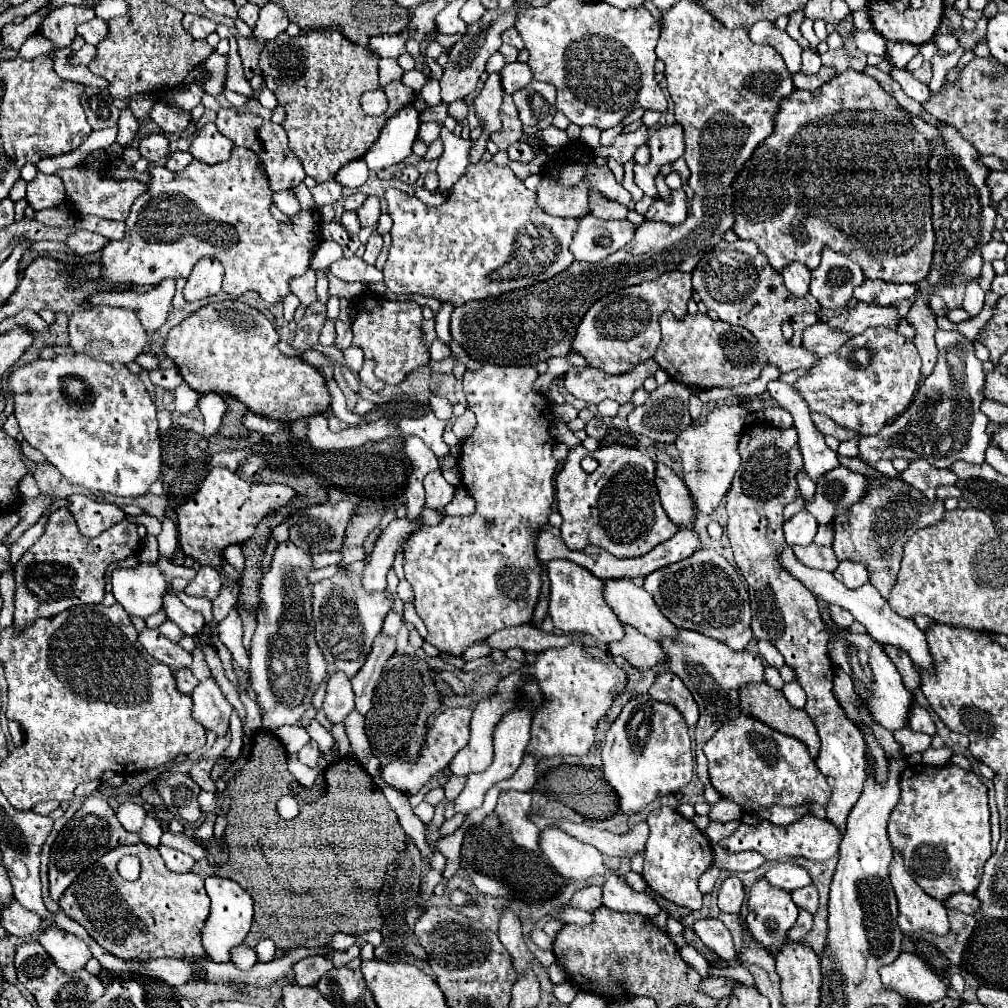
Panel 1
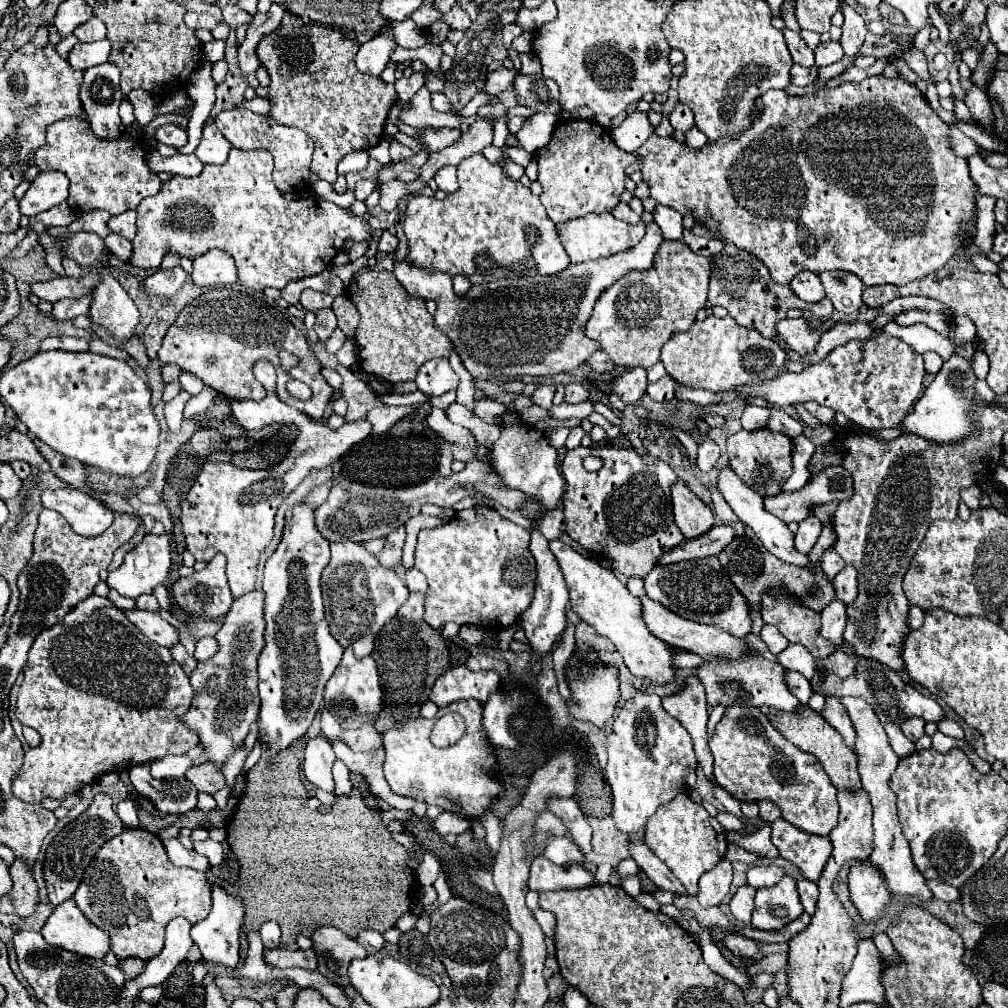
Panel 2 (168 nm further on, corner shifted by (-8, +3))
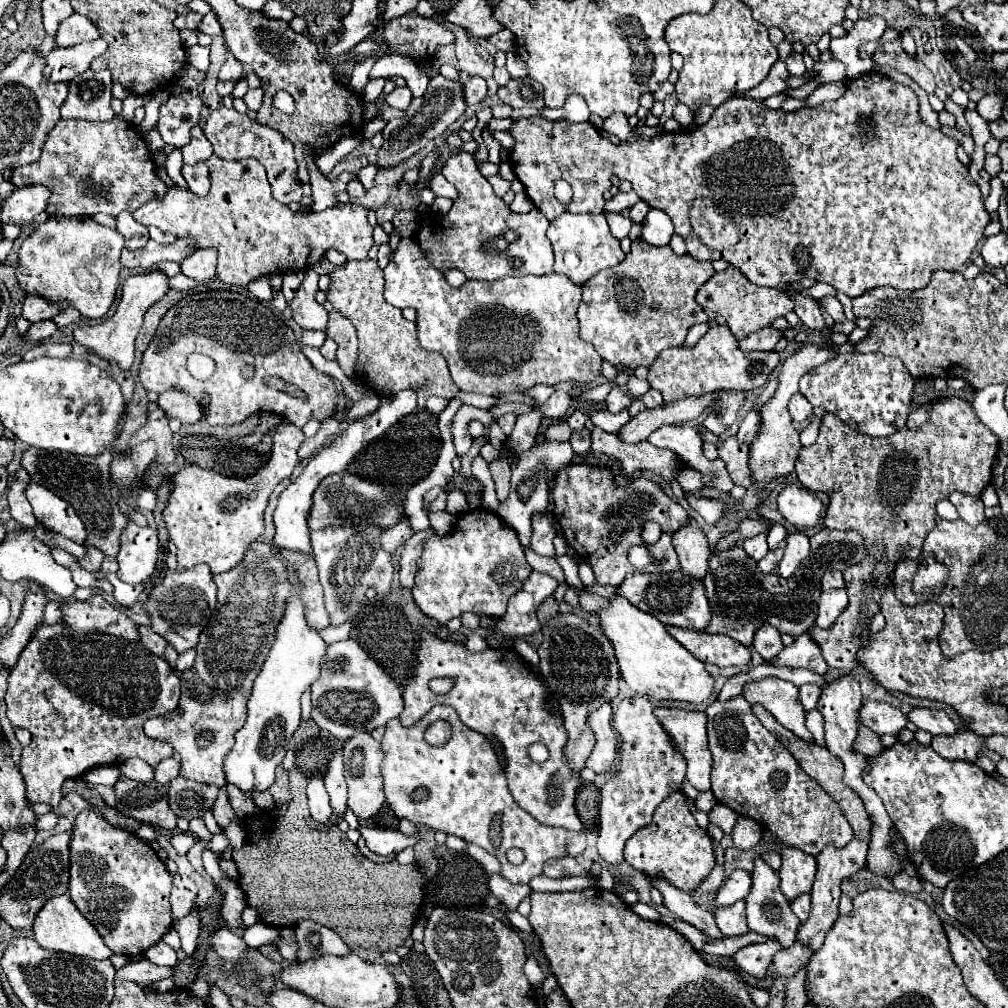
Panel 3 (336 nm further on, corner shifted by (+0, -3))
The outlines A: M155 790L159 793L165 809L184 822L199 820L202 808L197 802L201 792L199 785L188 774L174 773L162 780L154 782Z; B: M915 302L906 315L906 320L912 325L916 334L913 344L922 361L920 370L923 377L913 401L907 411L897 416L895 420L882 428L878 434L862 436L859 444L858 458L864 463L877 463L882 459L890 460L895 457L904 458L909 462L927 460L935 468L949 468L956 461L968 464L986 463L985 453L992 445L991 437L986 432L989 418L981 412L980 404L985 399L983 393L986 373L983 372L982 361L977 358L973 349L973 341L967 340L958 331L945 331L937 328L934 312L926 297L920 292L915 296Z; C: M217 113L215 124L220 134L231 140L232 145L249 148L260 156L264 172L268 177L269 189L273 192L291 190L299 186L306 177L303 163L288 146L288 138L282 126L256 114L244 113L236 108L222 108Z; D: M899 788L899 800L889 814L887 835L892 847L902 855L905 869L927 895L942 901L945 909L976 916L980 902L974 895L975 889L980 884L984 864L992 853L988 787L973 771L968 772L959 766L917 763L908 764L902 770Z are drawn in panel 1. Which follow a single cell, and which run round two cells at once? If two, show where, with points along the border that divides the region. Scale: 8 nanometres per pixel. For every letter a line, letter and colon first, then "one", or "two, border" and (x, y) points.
A: one
B: two, border (937, 328), (933, 336), (934, 344), (937, 348), (936, 362), (932, 372), (923, 378)
C: one
D: two, border (973, 894), (958, 891), (941, 900)

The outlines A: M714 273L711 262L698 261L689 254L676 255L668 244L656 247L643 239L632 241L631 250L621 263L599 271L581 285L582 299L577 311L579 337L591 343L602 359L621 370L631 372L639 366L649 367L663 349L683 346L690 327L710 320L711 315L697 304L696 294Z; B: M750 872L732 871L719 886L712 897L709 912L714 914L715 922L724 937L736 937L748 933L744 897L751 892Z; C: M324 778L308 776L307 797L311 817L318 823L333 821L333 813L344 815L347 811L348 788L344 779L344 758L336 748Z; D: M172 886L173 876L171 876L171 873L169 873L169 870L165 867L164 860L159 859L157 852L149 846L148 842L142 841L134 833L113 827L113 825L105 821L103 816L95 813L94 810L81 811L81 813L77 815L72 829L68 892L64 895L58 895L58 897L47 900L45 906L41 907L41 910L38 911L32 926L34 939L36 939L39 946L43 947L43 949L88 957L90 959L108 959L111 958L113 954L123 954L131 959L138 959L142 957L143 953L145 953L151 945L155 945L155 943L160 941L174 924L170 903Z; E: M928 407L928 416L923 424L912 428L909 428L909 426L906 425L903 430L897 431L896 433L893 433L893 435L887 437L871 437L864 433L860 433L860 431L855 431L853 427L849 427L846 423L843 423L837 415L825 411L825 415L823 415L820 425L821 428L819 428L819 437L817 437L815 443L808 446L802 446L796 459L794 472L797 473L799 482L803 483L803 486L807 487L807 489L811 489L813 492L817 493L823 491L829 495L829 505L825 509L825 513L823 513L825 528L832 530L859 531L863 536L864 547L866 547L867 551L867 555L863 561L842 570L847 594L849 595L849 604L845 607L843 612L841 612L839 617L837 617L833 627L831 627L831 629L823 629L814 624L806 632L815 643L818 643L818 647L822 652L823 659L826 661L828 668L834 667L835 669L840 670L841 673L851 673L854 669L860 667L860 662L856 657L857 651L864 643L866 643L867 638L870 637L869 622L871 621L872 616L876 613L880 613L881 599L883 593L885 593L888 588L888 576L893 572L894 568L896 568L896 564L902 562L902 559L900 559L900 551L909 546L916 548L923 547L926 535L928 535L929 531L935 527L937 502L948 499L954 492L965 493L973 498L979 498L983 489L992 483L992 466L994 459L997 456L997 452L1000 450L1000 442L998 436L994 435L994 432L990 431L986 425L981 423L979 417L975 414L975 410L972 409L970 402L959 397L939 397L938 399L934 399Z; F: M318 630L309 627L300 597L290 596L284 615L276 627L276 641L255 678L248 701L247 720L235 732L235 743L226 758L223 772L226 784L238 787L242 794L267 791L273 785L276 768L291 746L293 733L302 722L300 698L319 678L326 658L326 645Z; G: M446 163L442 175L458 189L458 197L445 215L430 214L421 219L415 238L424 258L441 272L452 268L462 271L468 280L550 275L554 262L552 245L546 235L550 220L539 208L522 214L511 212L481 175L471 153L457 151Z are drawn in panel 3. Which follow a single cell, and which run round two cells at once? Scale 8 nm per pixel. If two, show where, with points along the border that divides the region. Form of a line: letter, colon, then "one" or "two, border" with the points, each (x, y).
A: one
B: two, border (743, 900), (740, 899), (729, 906), (719, 908), (714, 913)
C: two, border (323, 779), (323, 785), (329, 797), (330, 806), (334, 810)
D: two, border (68, 891), (74, 906), (113, 953)
E: one
F: one
G: one

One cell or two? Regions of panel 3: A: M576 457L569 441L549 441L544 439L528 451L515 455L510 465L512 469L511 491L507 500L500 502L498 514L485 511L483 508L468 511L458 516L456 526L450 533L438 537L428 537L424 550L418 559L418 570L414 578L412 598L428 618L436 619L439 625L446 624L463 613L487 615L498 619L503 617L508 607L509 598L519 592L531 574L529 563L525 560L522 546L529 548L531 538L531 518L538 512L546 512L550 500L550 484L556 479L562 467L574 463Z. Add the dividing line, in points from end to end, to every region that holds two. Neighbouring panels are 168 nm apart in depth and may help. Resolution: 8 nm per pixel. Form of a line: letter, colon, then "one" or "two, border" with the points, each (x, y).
A: two, border (497, 516), (501, 517), (515, 531), (516, 537), (522, 545)

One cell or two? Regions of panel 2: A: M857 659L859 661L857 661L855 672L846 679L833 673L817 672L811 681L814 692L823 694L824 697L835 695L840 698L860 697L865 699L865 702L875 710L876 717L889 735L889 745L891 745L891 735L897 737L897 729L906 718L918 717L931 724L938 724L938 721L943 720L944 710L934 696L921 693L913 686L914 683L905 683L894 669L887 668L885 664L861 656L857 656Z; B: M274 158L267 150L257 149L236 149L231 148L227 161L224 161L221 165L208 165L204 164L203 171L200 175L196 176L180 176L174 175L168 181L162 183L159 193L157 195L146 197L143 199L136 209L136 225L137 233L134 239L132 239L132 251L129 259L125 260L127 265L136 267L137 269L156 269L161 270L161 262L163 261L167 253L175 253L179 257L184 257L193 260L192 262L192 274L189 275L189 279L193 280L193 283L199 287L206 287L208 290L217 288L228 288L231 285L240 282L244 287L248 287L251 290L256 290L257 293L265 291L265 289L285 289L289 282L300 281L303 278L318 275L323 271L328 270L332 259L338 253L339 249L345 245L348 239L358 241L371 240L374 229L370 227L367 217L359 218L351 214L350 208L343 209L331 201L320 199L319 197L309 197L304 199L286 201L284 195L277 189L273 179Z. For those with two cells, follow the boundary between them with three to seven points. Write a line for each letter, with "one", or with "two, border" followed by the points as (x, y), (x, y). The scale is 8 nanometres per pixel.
A: one
B: two, border (193, 260), (211, 248), (220, 248), (232, 258), (239, 281)

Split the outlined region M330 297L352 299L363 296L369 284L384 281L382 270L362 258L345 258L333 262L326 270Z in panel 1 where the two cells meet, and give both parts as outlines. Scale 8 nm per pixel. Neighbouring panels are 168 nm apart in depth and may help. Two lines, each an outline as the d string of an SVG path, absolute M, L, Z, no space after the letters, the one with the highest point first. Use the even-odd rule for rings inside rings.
M345 258L333 262L328 270L343 282L359 282L369 285L384 281L382 270L362 258Z
M326 270L328 278L328 290L330 297L339 297L339 299L352 299L363 296L364 289L367 288L359 282L343 282L336 278L329 270Z

